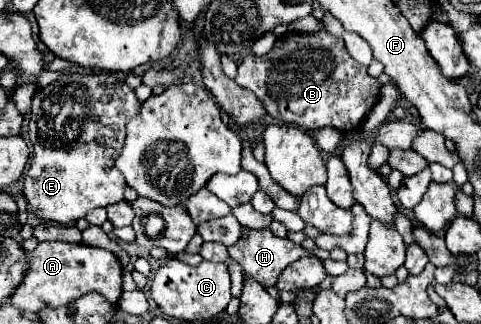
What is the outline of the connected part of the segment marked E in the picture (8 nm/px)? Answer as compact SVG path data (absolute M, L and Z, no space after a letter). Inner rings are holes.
M63 73L55 83L37 89L33 95L31 117L29 117L29 139L33 143L33 159L23 177L23 195L27 199L29 211L35 213L43 223L51 225L71 225L83 219L89 211L97 207L111 205L123 199L127 187L125 177L115 169L113 161L119 157L125 145L125 125L135 113L139 113L141 103L137 101L133 89L129 89L113 73Z

